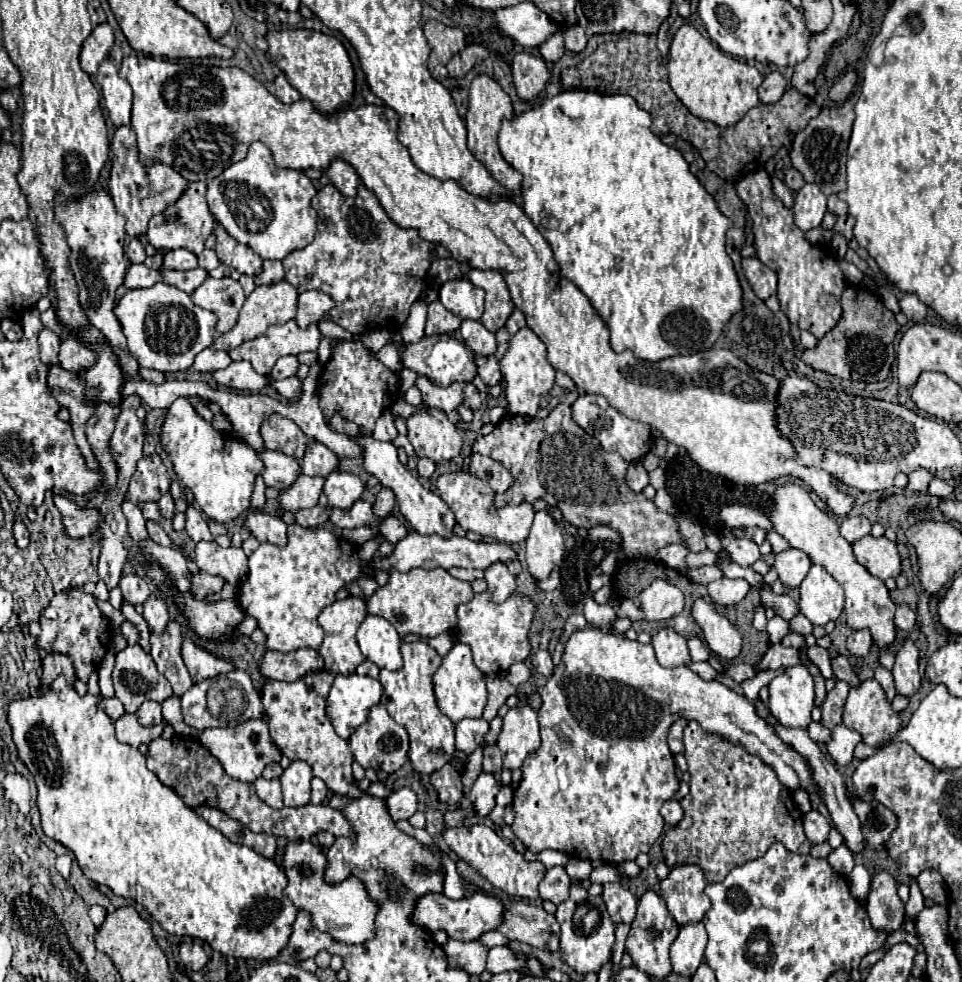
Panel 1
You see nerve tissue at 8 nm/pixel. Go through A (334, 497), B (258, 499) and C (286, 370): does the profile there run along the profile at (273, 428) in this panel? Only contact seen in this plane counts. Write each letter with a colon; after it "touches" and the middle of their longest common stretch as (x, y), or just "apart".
A: apart
B: apart
C: apart

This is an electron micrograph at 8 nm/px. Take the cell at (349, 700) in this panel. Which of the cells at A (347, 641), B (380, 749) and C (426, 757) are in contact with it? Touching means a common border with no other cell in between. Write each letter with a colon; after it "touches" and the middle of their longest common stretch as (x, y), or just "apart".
A: touches (344, 675)
B: touches (366, 718)
C: touches (382, 689)

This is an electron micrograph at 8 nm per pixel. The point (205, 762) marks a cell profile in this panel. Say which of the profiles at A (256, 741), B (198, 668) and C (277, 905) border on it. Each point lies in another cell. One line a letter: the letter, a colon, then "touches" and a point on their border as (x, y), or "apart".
A: touches (221, 763)
B: apart
C: touches (167, 785)

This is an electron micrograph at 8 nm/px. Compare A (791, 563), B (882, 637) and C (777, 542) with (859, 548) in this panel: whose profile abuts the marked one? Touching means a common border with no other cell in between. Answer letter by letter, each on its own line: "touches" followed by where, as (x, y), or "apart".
A: apart
B: touches (863, 565)
C: apart

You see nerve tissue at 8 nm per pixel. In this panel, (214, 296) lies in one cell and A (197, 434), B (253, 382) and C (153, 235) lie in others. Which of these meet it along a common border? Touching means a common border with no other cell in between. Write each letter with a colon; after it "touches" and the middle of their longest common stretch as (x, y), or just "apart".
A: apart
B: apart
C: apart

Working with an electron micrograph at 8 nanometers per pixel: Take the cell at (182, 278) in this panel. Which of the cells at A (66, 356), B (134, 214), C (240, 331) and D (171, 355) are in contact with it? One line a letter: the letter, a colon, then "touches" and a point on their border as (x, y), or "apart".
A: apart
B: apart
C: apart
D: touches (175, 287)

